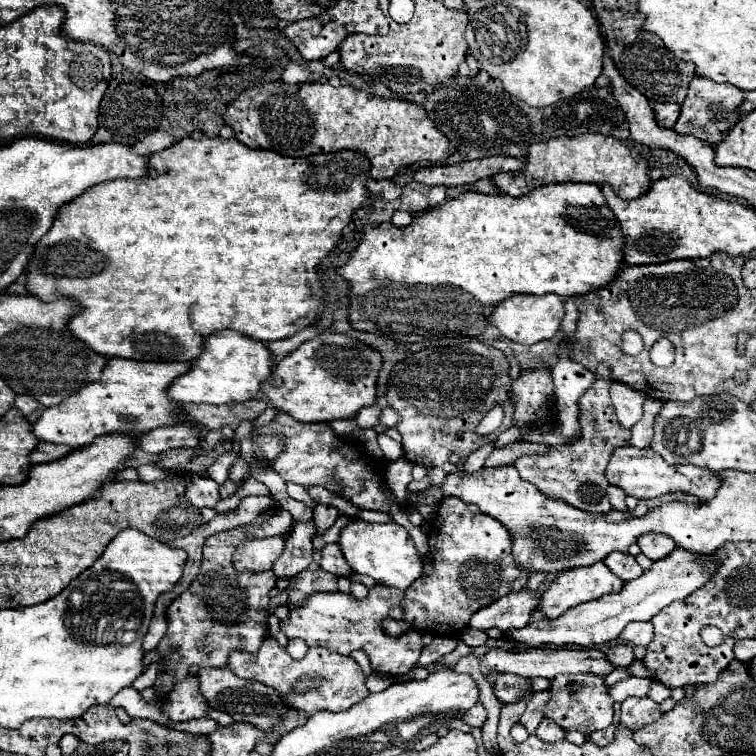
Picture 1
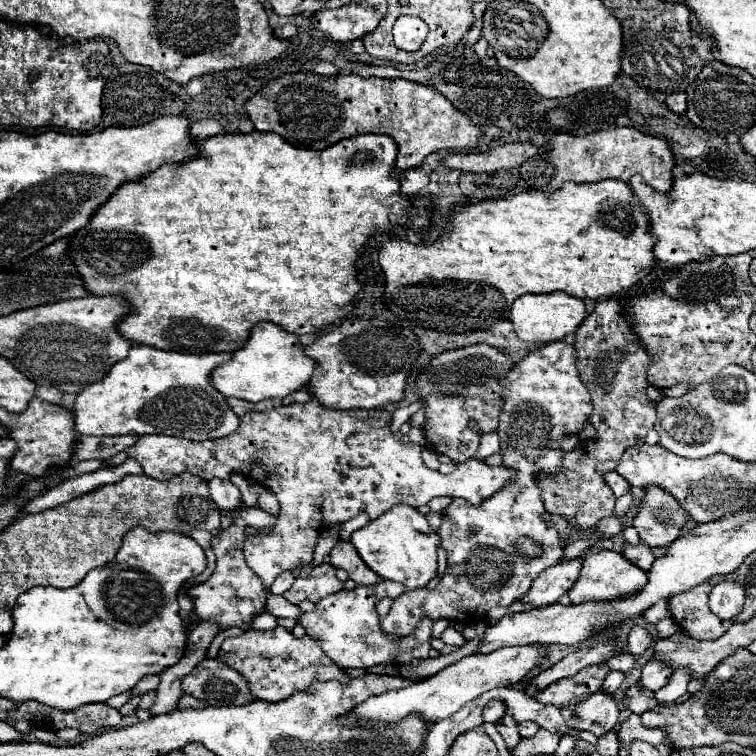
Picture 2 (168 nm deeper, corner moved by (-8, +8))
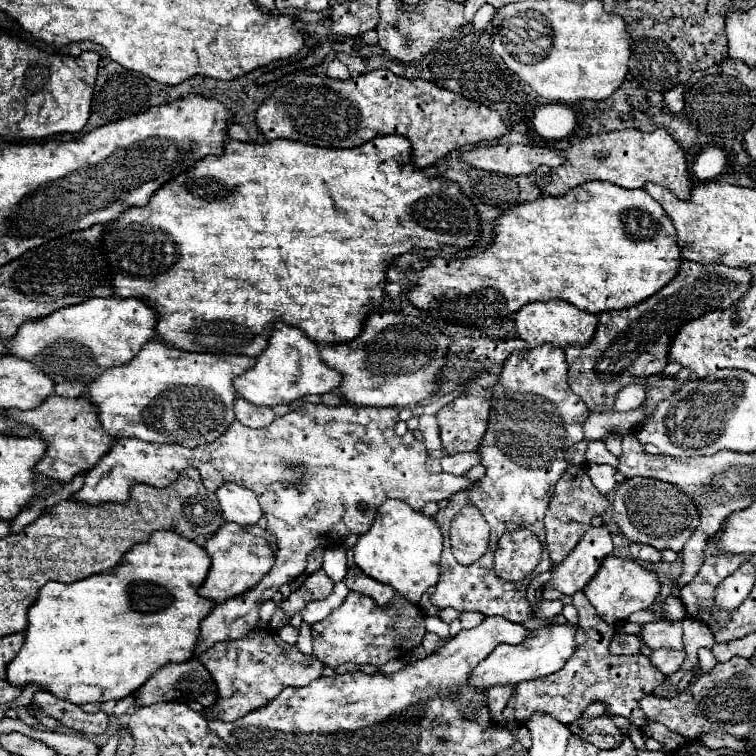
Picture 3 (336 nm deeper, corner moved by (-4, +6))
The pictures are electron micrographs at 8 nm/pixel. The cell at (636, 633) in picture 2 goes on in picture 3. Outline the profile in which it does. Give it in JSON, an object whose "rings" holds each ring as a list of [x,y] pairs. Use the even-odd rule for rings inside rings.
{"rings":[[[661,620],[661,622],[651,622],[641,628],[641,642],[651,648],[673,648],[673,650],[683,650],[683,628],[681,620]]]}

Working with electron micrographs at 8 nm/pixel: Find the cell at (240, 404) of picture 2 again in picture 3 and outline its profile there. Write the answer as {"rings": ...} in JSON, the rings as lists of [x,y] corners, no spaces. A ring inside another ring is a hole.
{"rings":[[[237,398],[235,400],[235,416],[241,424],[249,428],[261,428],[267,426],[275,420],[275,414],[271,408],[261,408],[261,406],[251,406],[247,400]]]}

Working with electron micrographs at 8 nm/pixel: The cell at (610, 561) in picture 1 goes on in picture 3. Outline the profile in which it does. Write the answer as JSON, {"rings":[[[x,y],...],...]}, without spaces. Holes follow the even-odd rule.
{"rings":[[[631,544],[629,552],[631,552],[631,556],[635,560],[645,562],[645,564],[657,564],[657,562],[661,562],[659,550],[653,548],[653,546],[649,546],[649,544]]]}

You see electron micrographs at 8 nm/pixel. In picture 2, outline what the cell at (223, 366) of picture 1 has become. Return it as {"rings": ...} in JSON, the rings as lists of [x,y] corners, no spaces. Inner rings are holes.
{"rings":[[[259,322],[251,330],[245,348],[233,352],[233,358],[213,372],[211,382],[225,396],[261,402],[265,398],[285,398],[305,388],[309,384],[313,370],[315,360],[303,352],[299,336],[283,332],[283,328],[273,322]]]}

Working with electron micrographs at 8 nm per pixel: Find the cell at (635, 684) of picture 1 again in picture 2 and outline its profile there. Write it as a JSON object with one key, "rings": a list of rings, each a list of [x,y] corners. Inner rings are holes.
{"rings":[[[653,658],[653,660],[649,660],[645,664],[639,684],[641,686],[647,686],[649,690],[659,690],[659,688],[663,688],[669,682],[671,674],[673,674],[673,670],[671,670],[669,664],[665,664],[659,658]]]}

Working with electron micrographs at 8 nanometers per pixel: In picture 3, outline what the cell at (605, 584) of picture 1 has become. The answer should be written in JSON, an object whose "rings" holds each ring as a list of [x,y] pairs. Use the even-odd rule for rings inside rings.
{"rings":[[[607,556],[601,562],[599,572],[587,582],[587,586],[583,588],[583,592],[585,592],[587,600],[591,602],[591,606],[597,610],[597,614],[607,624],[619,624],[619,622],[627,620],[633,612],[647,610],[653,604],[653,600],[659,594],[659,580],[657,580],[657,576],[655,576],[653,570],[643,568],[635,560]]]}

